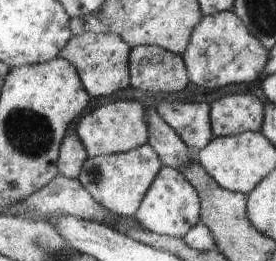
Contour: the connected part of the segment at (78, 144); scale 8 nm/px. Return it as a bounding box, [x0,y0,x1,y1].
[59,131,89,179]

